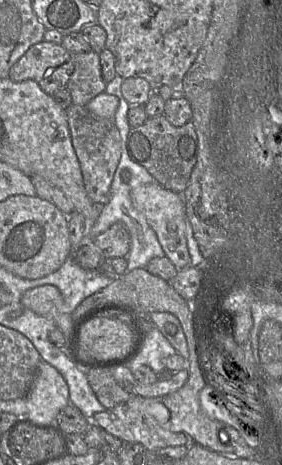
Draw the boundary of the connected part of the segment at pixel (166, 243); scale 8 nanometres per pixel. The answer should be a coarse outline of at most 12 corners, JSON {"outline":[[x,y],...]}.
{"outline":[[132,189],[133,206],[178,271],[191,267],[183,193]]}

